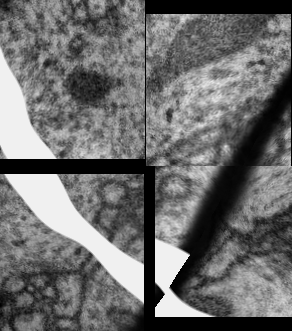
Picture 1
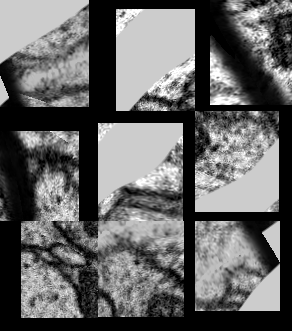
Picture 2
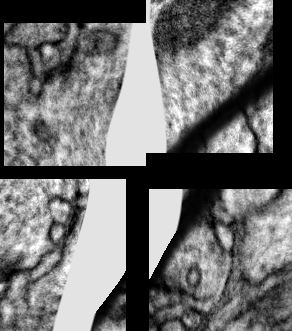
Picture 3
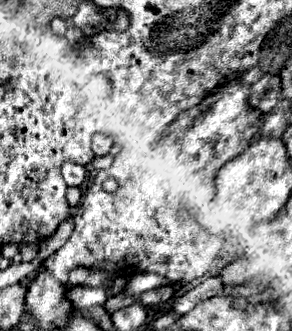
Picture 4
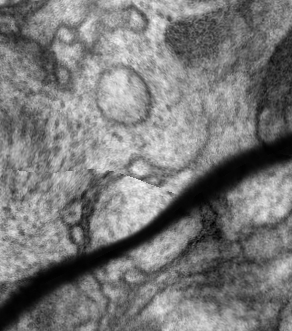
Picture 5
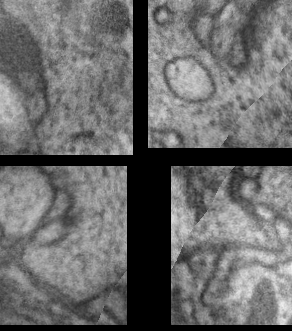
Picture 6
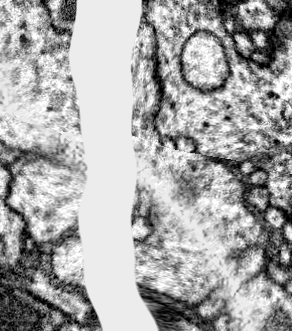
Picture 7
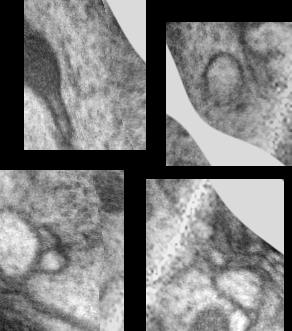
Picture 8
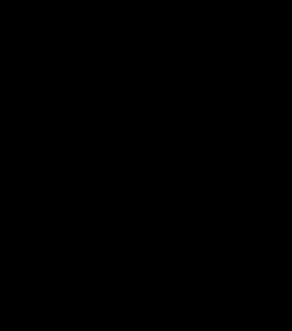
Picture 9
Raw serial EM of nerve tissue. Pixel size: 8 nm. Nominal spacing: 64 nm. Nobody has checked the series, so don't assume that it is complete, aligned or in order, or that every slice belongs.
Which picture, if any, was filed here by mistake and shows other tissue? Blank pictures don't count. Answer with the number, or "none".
2

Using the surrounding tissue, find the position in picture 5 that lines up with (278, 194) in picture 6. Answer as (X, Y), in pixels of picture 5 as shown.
(55, 250)

